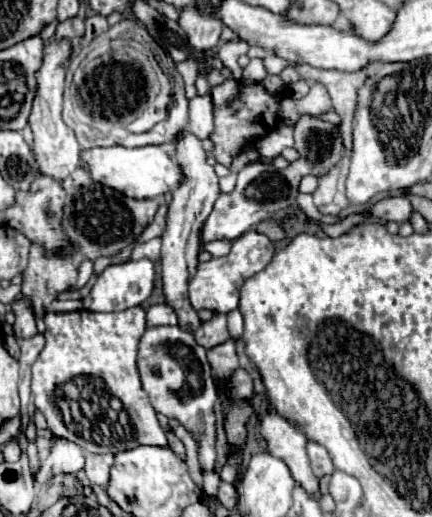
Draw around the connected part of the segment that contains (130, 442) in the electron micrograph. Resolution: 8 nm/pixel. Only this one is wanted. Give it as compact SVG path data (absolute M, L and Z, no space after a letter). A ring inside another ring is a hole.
M141 306L127 308L123 312L87 312L87 310L77 310L77 312L49 312L45 316L45 346L41 354L37 356L33 364L33 382L31 382L31 392L33 392L33 402L35 408L47 418L49 430L65 440L71 440L79 444L81 448L89 450L91 454L117 454L123 450L131 450L139 444L153 444L153 446L167 446L167 438L163 428L157 422L155 410L149 404L147 394L141 388L141 380L137 374L137 344L141 334L145 332L145 312ZM83 376L87 378L91 386L91 400L105 400L105 406L101 408L101 422L107 416L111 408L111 400L121 402L121 410L117 410L117 420L115 424L123 426L111 426L99 428L97 424L97 442L85 440L83 434L75 432L63 412L57 408L53 394L57 386ZM123 416L123 418L121 418Z

